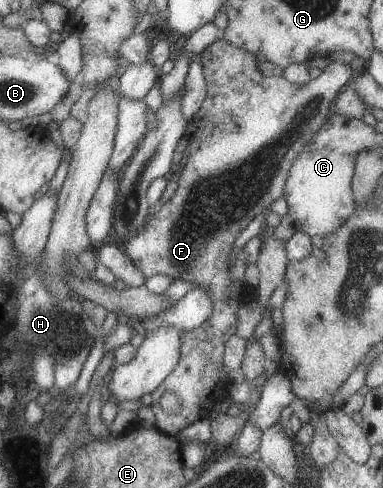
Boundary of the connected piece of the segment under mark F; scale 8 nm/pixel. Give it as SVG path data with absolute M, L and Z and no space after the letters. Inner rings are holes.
M224 38L216 39L199 54L203 75L207 86L207 96L194 114L194 134L187 142L187 154L173 171L178 186L172 197L150 211L144 227L131 238L121 243L126 257L140 270L144 279L153 275L165 275L172 281L182 278L193 284L193 288L203 287L210 294L212 309L210 317L202 325L190 331L179 332L180 357L171 374L151 393L154 426L163 434L175 437L195 421L207 417L215 403L225 400L230 387L223 366L223 349L226 340L235 334L236 312L240 309L237 291L244 282L232 284L226 258L232 243L255 216L269 209L271 204L282 197L288 170L298 157L302 146L326 123L332 114L332 105L342 89L354 78L350 66L342 64L336 57L321 74L305 86L298 87L288 83L282 76L266 77L257 70L256 58L240 48L230 45ZM169 391L180 400L180 410L172 415L166 414L158 405L158 398Z

